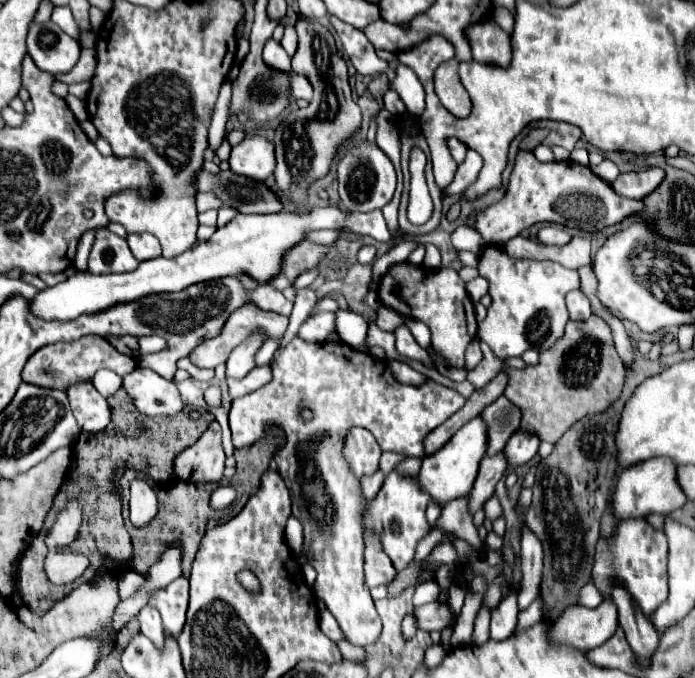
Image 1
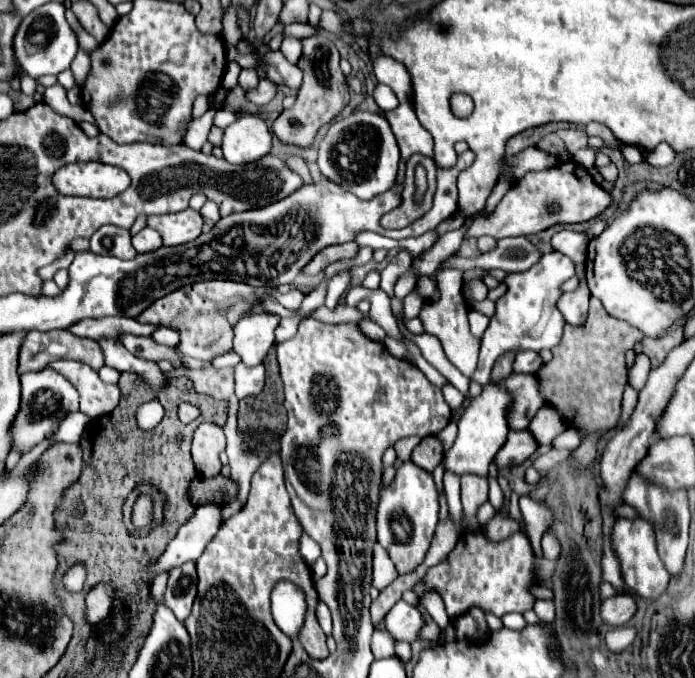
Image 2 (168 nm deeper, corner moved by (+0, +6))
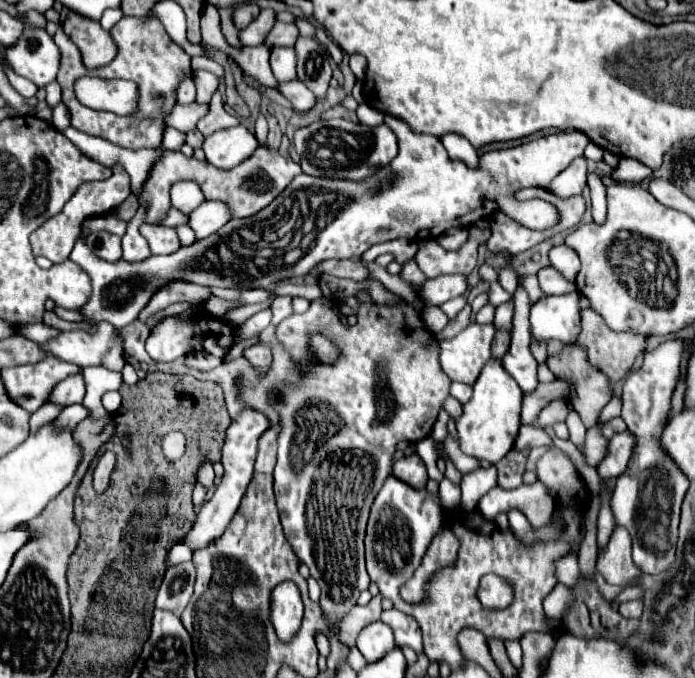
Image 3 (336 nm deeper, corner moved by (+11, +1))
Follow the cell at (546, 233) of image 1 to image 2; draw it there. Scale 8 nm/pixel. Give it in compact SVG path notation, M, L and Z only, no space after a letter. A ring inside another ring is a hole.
M560 231L552 237L552 247L560 253L564 253L566 257L570 257L576 265L586 261L586 247L588 247L588 237L584 233L576 233L576 231Z

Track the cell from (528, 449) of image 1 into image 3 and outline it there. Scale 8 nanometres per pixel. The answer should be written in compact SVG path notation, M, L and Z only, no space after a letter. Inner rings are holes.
M553 400L553 402L549 402L541 410L541 414L539 414L539 418L537 418L535 424L539 428L545 428L545 426L553 426L557 422L565 422L565 418L567 418L569 412L571 412L571 404L569 402L565 402L565 400Z

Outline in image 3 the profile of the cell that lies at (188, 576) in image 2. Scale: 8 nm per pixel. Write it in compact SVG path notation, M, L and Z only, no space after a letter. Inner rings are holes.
M183 562L179 566L169 568L159 586L155 606L179 616L193 594L193 580L195 580L195 570L191 562Z

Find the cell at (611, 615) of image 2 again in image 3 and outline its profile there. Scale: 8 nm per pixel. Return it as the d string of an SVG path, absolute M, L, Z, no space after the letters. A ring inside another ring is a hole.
M631 600L631 602L621 602L619 604L619 614L623 618L639 618L643 612L643 602L641 600Z

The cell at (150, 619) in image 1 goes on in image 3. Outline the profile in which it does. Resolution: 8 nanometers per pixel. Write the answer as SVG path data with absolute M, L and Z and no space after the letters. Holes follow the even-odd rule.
M179 542L179 544L175 544L175 546L169 550L169 554L167 554L167 558L165 558L165 566L171 568L171 566L175 566L175 564L179 564L179 562L187 562L187 560L191 560L191 554L193 554L193 552L189 552L187 546Z

